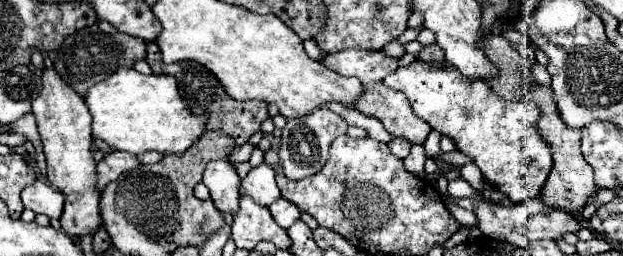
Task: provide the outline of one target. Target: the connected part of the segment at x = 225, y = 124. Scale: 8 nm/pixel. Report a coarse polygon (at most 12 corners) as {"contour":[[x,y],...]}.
{"contour":[[147,43],[155,75],[177,79],[207,131],[221,129],[241,147],[269,119],[265,101],[235,101],[195,61],[163,63]]}

